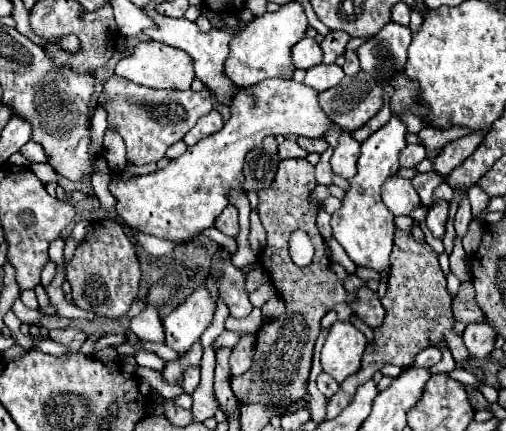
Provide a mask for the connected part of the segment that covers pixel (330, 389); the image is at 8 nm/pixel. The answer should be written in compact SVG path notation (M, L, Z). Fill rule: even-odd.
M322 372L322 374L318 376L316 386L318 386L318 390L326 396L326 400L330 400L330 398L332 398L332 394L338 390L338 382L336 382L332 376L328 376L326 372Z

